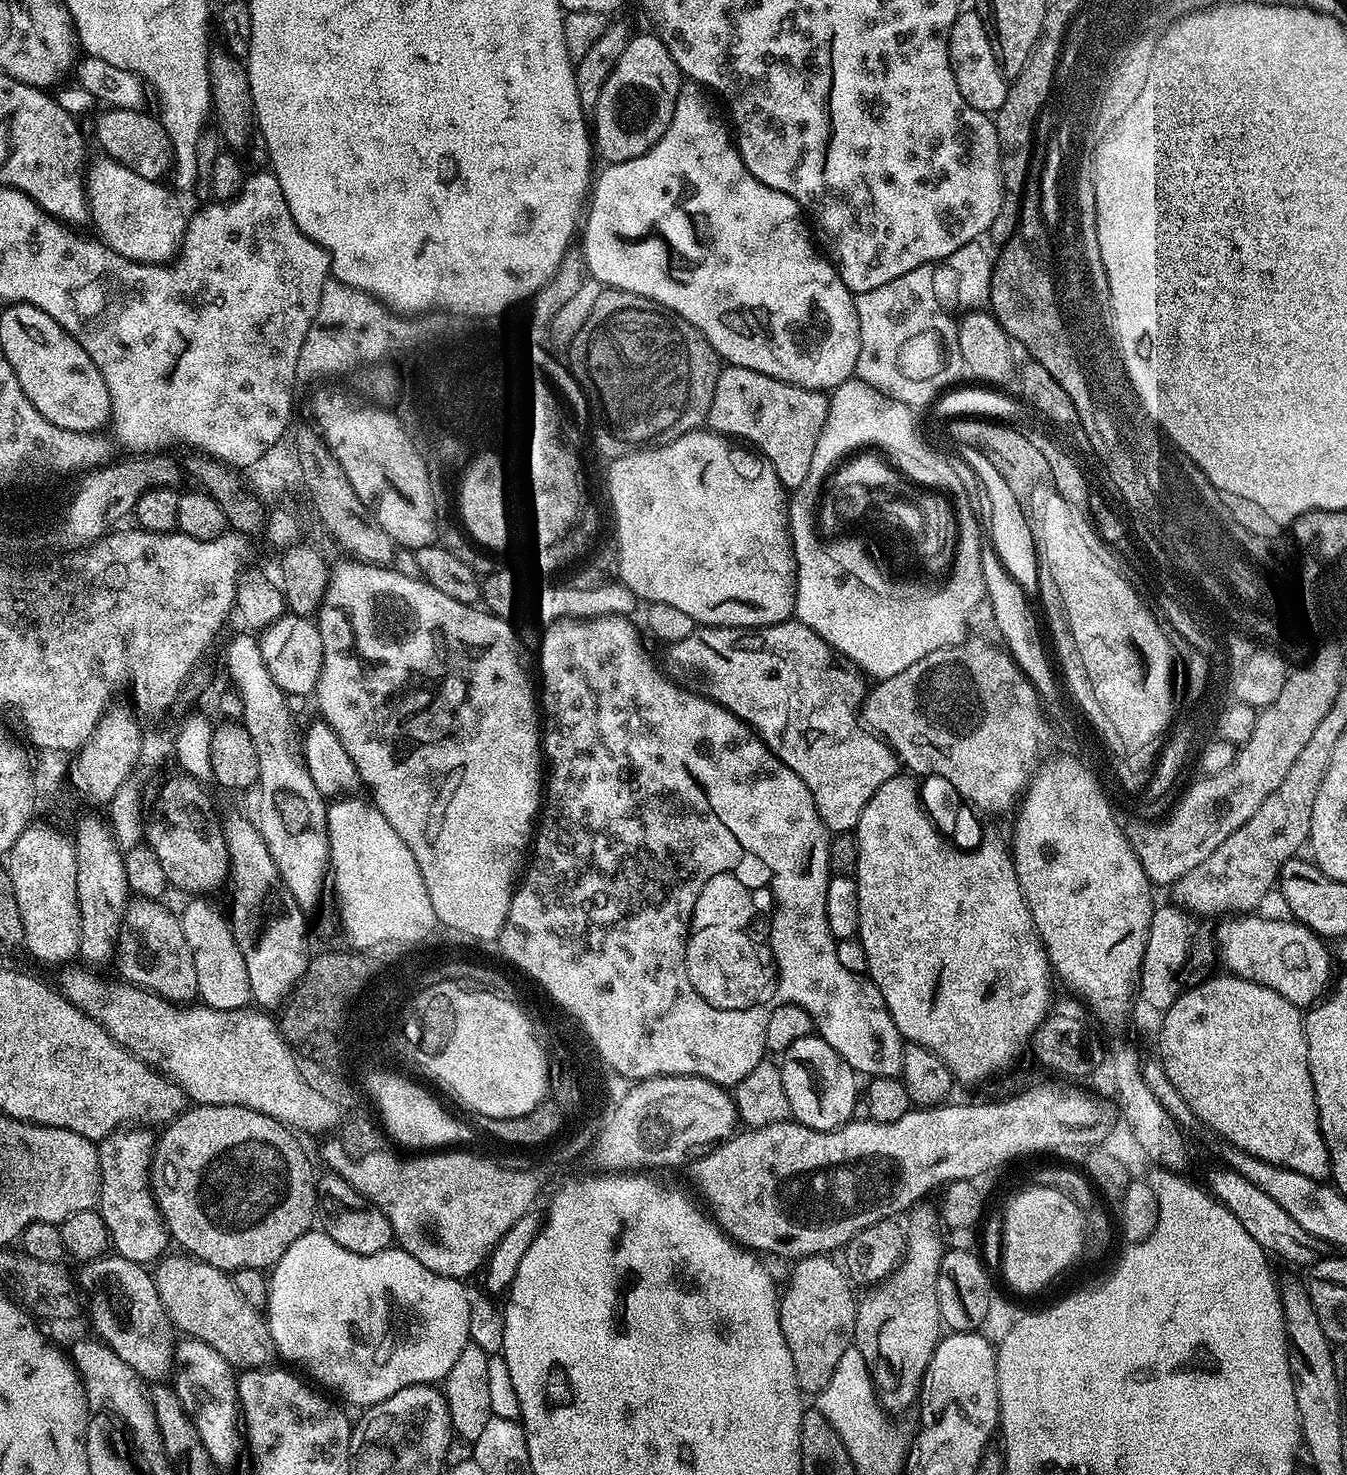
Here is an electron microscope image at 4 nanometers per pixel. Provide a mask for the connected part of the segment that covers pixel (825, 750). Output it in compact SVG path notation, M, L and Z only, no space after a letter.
M793 618L768 628L700 626L692 636L669 643L666 650L662 668L673 681L686 682L691 691L707 696L743 720L776 757L806 782L829 833L852 832L878 786L897 775L892 749L879 736L862 727L858 709L866 695L865 681L855 671L847 672L843 663L835 664L833 649L799 620Z

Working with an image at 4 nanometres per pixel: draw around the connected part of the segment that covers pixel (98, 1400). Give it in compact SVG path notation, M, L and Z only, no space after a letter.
M96 1338L91 1339L74 1341L72 1352L70 1351L70 1359L84 1384L89 1409L98 1412L104 1404L118 1414L128 1426L135 1444L133 1447L140 1454L143 1455L148 1451L152 1452L152 1456L156 1456L156 1452L164 1452L157 1414L147 1387L143 1386L145 1384L143 1377L140 1377L132 1366L121 1360L107 1344Z

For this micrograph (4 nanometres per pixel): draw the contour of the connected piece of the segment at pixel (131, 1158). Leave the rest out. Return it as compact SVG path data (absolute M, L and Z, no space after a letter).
M117 1130L99 1141L96 1153L100 1167L98 1211L102 1222L106 1222L111 1251L145 1266L159 1261L170 1237L150 1183L154 1136L148 1130Z

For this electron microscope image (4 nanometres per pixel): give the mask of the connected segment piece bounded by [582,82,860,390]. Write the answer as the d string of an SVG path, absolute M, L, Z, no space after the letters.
M695 82L681 83L680 93L674 106L674 118L670 118L670 126L666 134L662 134L658 143L650 150L646 150L646 154L638 158L630 158L630 162L608 164L605 172L595 177L594 187L590 192L590 203L586 208L586 219L582 224L583 263L591 279L593 276L594 279L601 280L601 285L621 288L627 292L645 296L658 302L662 308L668 308L682 318L686 318L686 322L695 326L710 342L710 346L720 355L721 361L746 370L758 370L758 374L766 374L770 378L778 378L787 384L796 384L800 388L834 390L840 384L853 379L858 362L860 331L854 294L842 282L842 278L836 272L835 264L828 259L827 255L818 251L813 233L812 236L808 233L809 225L802 215L800 204L794 202L794 198L758 182L758 178L754 178L754 174L746 170L740 152L736 149L733 137L730 135L729 125L725 121L725 125L720 121L720 116L716 113L711 99L713 100L713 97L701 85Z

